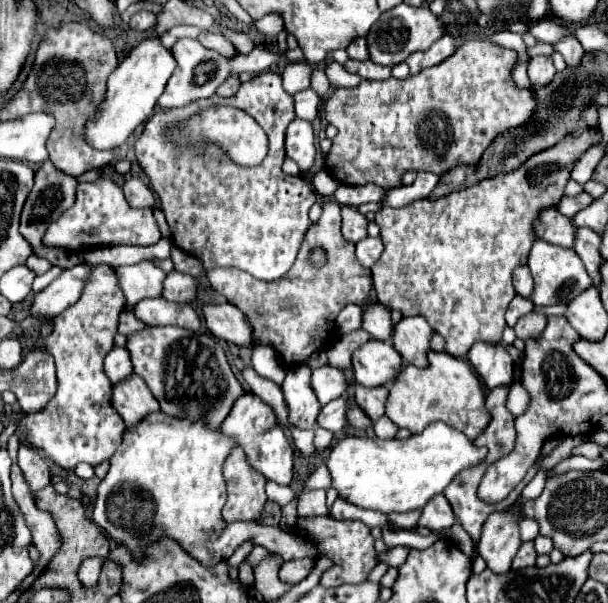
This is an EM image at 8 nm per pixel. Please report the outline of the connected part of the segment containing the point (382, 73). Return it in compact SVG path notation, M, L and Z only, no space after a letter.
M349 59L345 63L345 69L351 71L351 73L357 73L361 75L363 79L389 79L391 77L391 67L383 67L383 65L377 65L373 61L367 61L367 63L359 63L359 61L353 61Z

